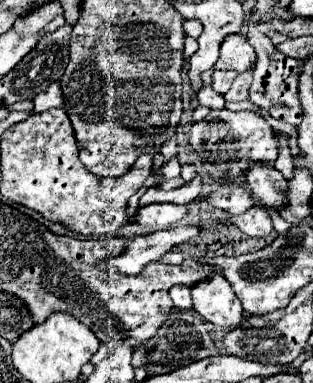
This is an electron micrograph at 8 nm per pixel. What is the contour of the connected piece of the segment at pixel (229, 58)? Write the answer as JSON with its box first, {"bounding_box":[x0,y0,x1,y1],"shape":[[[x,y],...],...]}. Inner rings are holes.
{"bounding_box":[215,34,255,72],"shape":[[[235,34],[235,36],[227,36],[227,40],[223,40],[221,56],[219,56],[215,68],[245,72],[253,62],[255,62],[253,46],[247,42],[245,36]]]}

